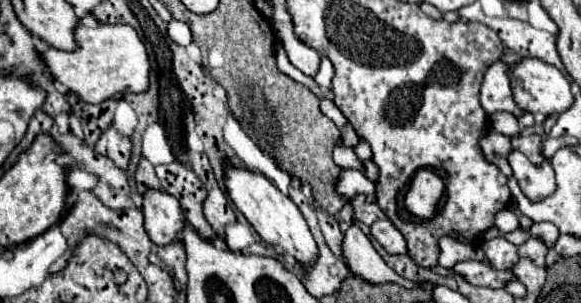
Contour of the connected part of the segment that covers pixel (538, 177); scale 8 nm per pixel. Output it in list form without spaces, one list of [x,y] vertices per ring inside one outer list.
[[[513,151],[509,155],[509,165],[513,167],[513,173],[521,185],[521,191],[525,197],[533,203],[553,195],[555,191],[555,171],[547,159],[541,161],[541,165],[533,165],[523,153]]]

